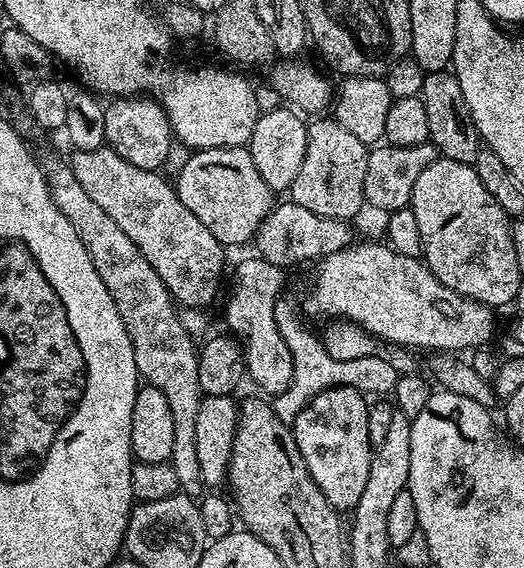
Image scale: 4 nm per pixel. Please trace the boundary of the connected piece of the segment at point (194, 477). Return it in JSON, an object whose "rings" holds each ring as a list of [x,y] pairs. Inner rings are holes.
{"rings":[[[50,149],[37,150],[36,156],[50,189],[51,199],[86,246],[94,269],[102,278],[122,318],[134,351],[139,378],[145,384],[159,389],[169,402],[174,426],[174,449],[171,451],[170,462],[177,474],[180,491],[197,498],[203,494],[204,486],[201,466],[198,464],[198,449],[195,448],[195,424],[204,394],[199,383],[200,355],[197,348],[194,349],[195,340],[185,328],[179,312],[176,313],[177,306],[164,282],[116,221],[86,194],[74,176],[71,162]]]}

